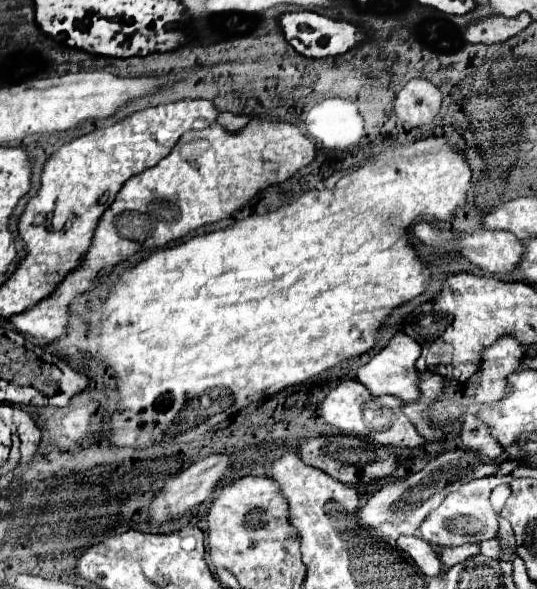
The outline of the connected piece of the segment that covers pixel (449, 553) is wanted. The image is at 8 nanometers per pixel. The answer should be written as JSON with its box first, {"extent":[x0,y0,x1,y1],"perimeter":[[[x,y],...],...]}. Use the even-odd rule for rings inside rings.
{"extent":[439,545,481,569],"perimeter":[[[465,545],[465,547],[445,547],[445,549],[441,549],[439,551],[439,555],[441,555],[441,561],[443,561],[443,565],[449,569],[449,567],[453,567],[453,565],[457,565],[457,563],[461,563],[461,561],[465,561],[465,559],[469,559],[469,557],[473,557],[473,555],[477,555],[477,553],[481,553],[481,547],[479,545]]]}

